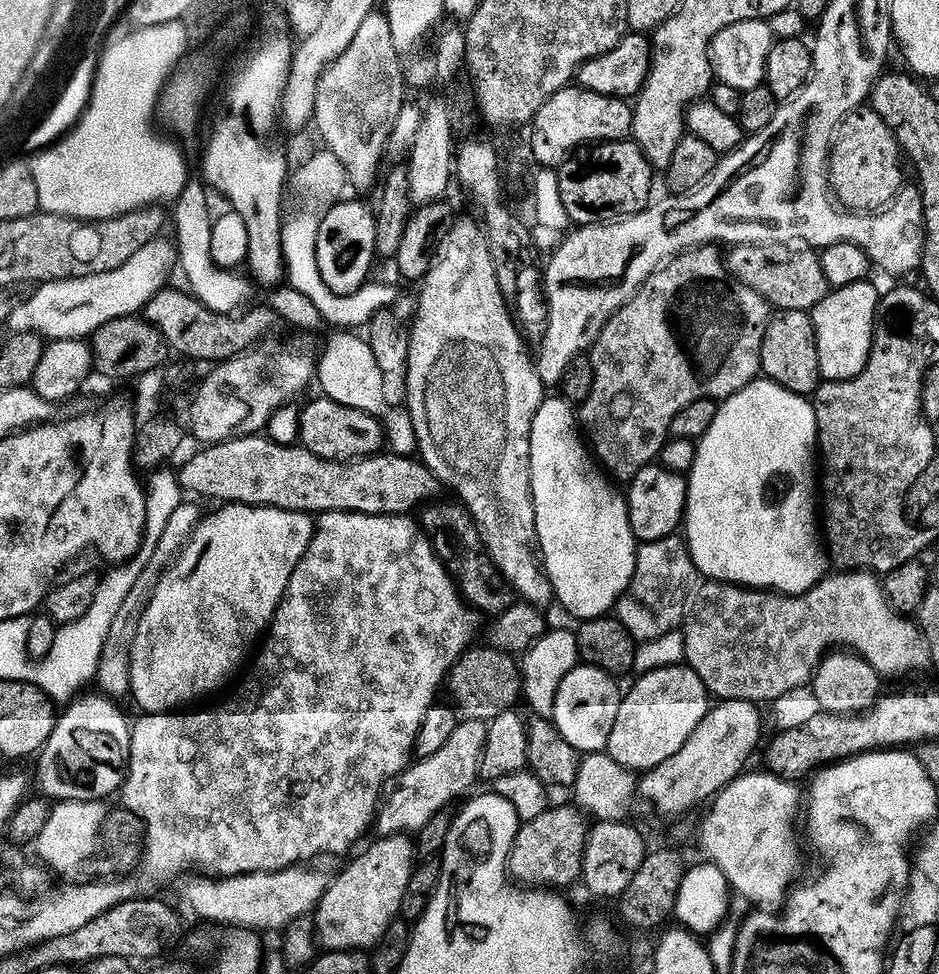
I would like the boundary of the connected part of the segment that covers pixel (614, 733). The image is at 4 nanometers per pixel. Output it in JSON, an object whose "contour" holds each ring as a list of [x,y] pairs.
{"contour":[[[672,664],[666,667],[641,673],[632,688],[623,693],[618,714],[615,715],[614,726],[611,727],[606,751],[620,765],[631,768],[634,772],[645,772],[659,762],[665,761],[674,754],[680,746],[694,732],[698,722],[702,720],[710,707],[710,693],[702,682],[702,678],[695,674],[687,664]]]}

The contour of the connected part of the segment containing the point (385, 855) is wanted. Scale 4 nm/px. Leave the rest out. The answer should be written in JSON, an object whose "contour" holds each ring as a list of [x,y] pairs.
{"contour":[[[401,834],[399,836],[381,836],[373,839],[373,844],[369,846],[365,852],[360,852],[340,873],[333,875],[328,881],[328,888],[322,894],[322,898],[316,903],[314,909],[314,927],[316,930],[316,939],[319,947],[324,950],[368,950],[371,949],[382,938],[382,934],[386,934],[386,930],[392,925],[393,920],[400,916],[400,903],[406,894],[406,886],[410,882],[410,874],[414,867],[414,844],[407,835]]]}

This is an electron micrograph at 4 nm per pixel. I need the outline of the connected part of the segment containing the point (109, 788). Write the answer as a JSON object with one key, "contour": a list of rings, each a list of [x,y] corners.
{"contour":[[[95,694],[96,696],[82,696],[77,695],[71,703],[63,709],[64,713],[59,713],[56,716],[56,725],[52,728],[52,731],[48,734],[48,740],[44,743],[43,748],[38,753],[38,759],[36,764],[36,780],[34,776],[34,784],[40,787],[40,792],[44,796],[49,796],[49,801],[59,802],[61,800],[98,800],[101,802],[107,801],[107,796],[111,794],[119,793],[120,785],[124,783],[124,774],[128,770],[128,755],[130,754],[130,720],[120,713],[121,705],[113,702],[109,697],[103,694]]]}

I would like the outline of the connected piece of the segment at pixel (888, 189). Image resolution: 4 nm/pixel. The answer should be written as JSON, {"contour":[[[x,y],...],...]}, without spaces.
{"contour":[[[861,106],[841,120],[836,141],[832,144],[832,157],[826,160],[826,176],[832,180],[831,191],[849,210],[865,214],[891,205],[906,177],[900,169],[902,149],[896,136],[884,119],[871,106]]]}

